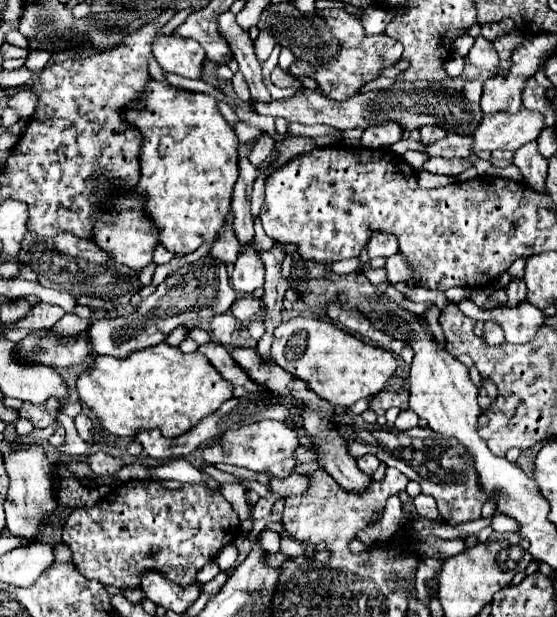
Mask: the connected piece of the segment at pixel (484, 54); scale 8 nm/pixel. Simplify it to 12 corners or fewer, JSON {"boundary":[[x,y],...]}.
{"boundary":[[477,38],[467,58],[473,66],[495,76],[509,74],[499,68],[493,44]]}

